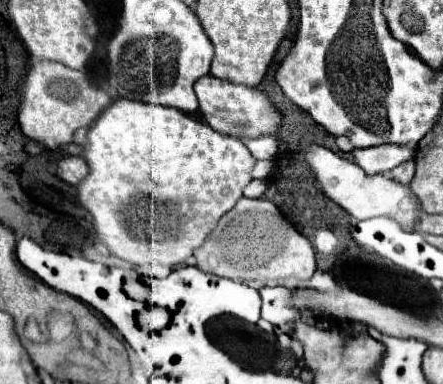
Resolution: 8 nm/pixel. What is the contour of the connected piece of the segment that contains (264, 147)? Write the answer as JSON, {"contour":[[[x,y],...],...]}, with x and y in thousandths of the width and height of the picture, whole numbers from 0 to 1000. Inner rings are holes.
{"contour":[[[616,354],[553,359],[549,370],[580,417],[612,417],[621,406],[621,396],[625,396],[625,365]]]}

